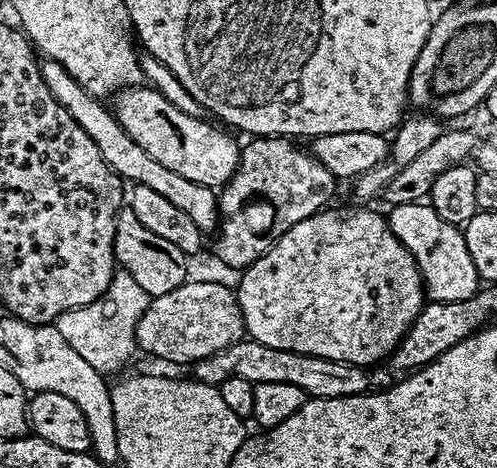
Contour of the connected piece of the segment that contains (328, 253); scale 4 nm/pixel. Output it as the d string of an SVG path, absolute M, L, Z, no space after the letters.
M325 208L318 214L311 214L306 220L298 220L294 228L290 228L277 242L259 258L243 271L240 278L240 286L235 287L236 299L242 312L244 329L247 337L258 344L266 344L270 348L282 348L295 354L309 354L335 362L349 362L355 366L375 367L377 364L389 357L396 345L406 336L410 324L418 316L420 309L424 307L426 295L424 282L420 279L420 269L410 256L410 252L403 246L394 232L388 226L387 217L376 210L332 210Z

